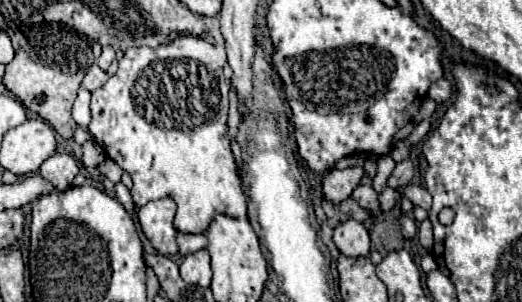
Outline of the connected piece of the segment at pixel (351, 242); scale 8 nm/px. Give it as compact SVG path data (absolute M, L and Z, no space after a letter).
M348 218L334 228L334 244L344 256L368 256L370 252L370 234L362 222Z

